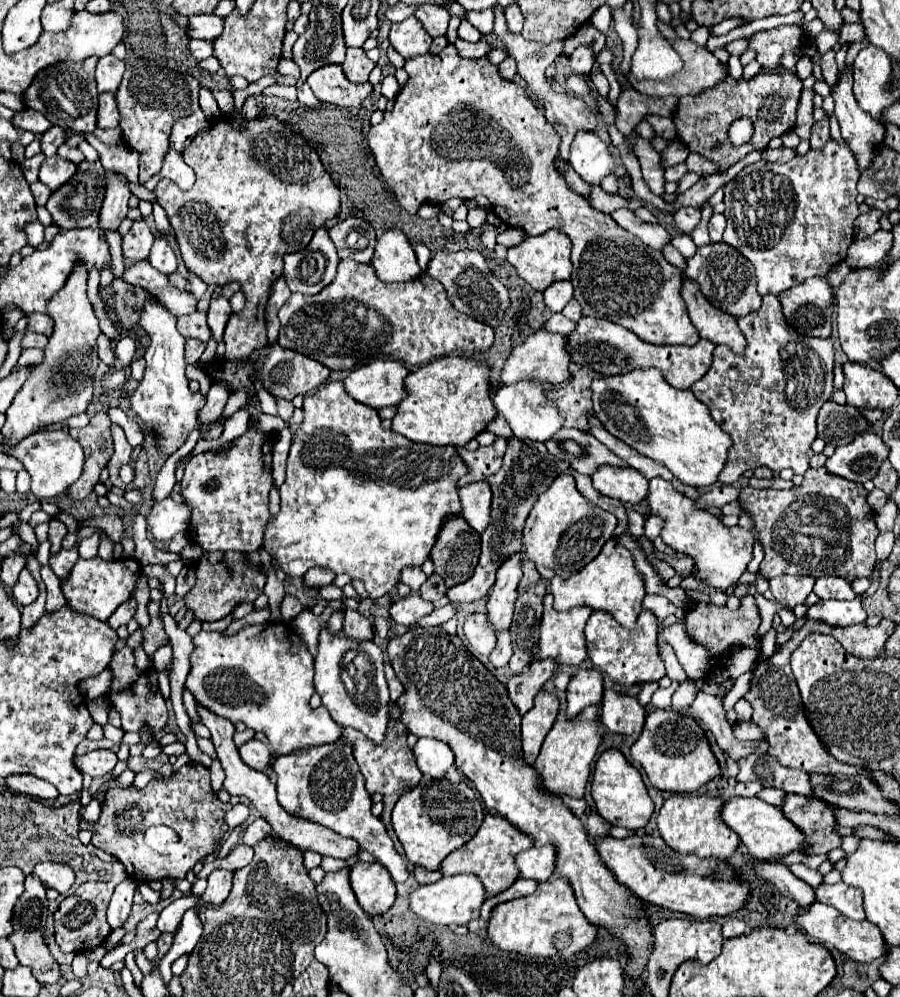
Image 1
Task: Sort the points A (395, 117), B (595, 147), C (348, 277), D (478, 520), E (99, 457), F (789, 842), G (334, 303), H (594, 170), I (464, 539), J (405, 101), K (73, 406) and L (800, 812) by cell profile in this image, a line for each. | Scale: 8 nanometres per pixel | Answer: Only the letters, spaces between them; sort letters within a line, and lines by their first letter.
A J
B H
C G
D
E
F
I
K
L

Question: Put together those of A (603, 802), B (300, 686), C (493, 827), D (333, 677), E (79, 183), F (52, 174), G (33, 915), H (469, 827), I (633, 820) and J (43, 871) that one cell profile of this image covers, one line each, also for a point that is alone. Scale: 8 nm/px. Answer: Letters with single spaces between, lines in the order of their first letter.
A I
B
C
D
E
F
G
H
J

